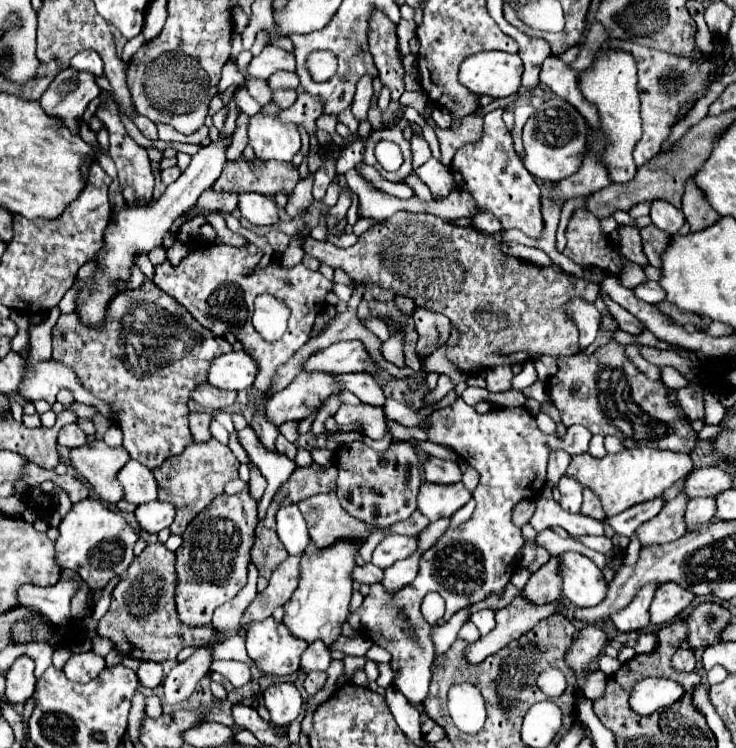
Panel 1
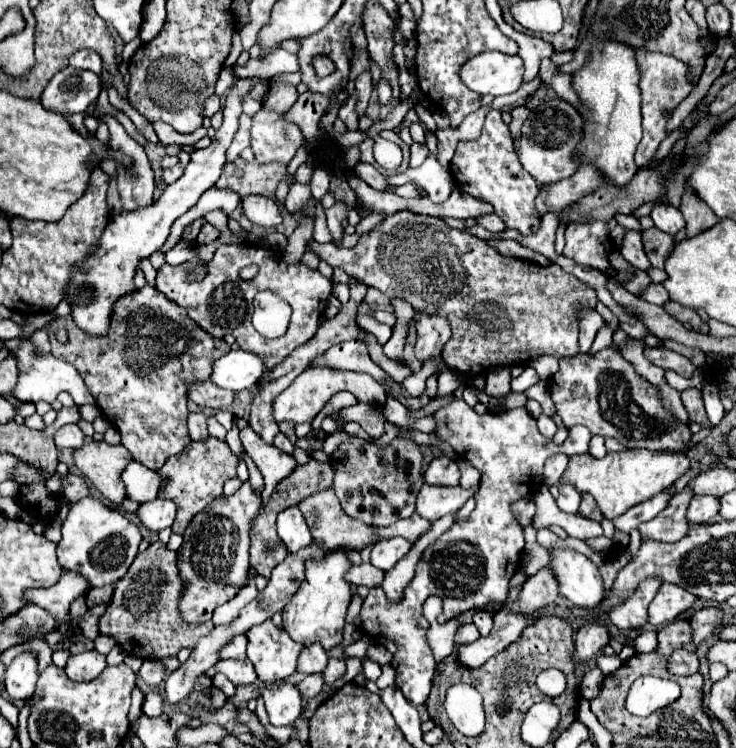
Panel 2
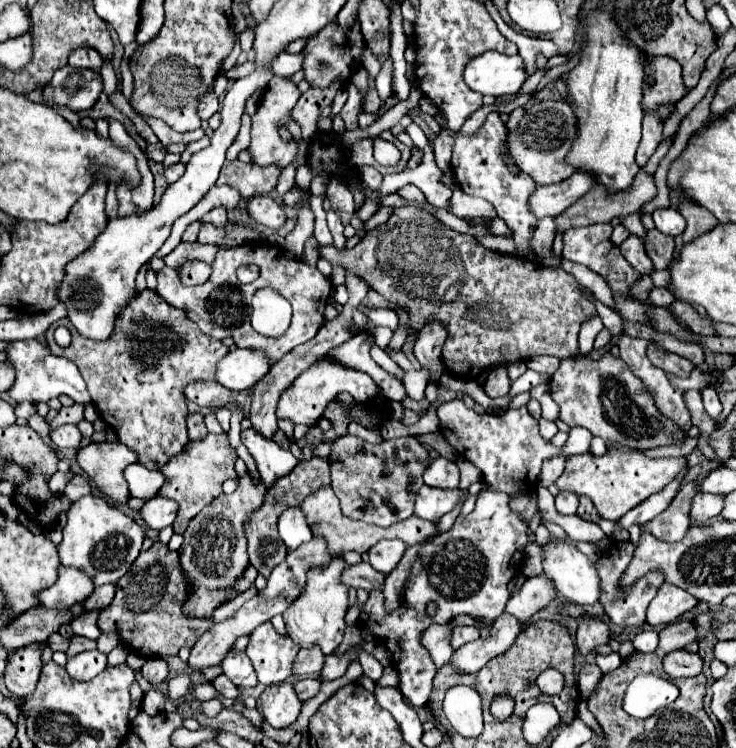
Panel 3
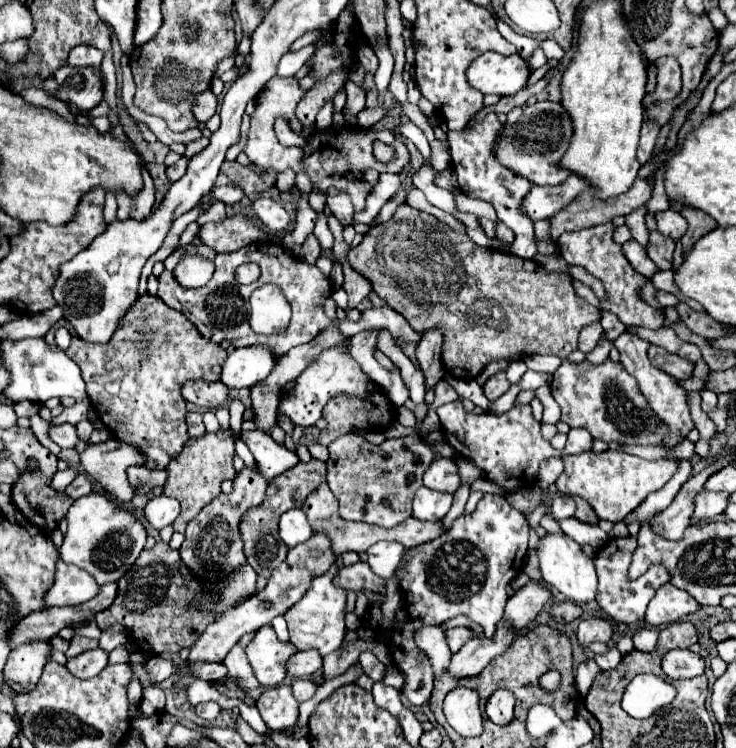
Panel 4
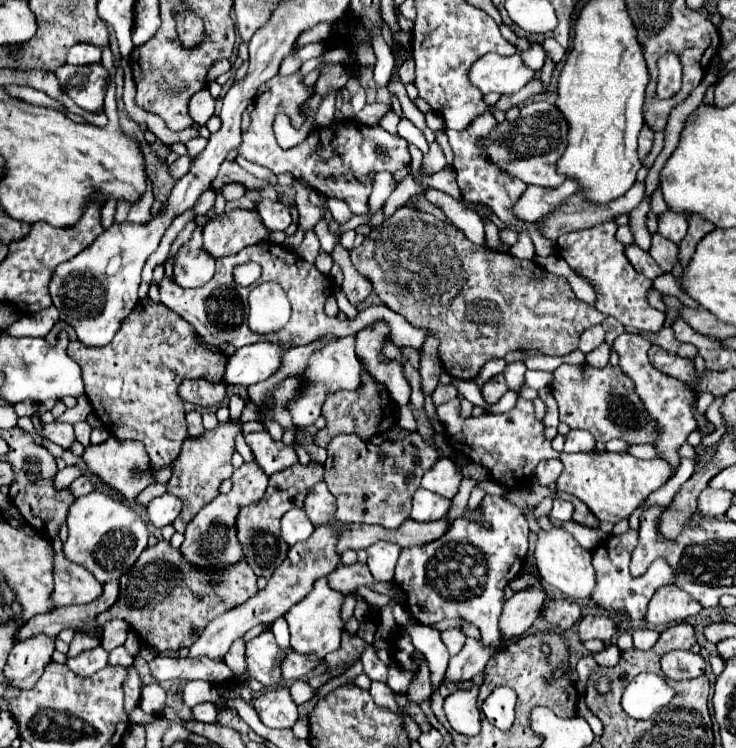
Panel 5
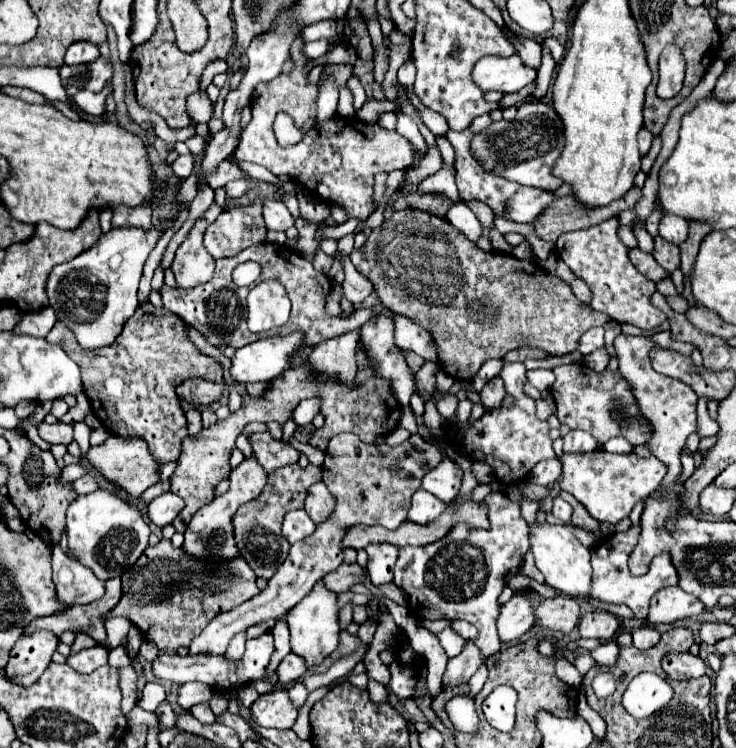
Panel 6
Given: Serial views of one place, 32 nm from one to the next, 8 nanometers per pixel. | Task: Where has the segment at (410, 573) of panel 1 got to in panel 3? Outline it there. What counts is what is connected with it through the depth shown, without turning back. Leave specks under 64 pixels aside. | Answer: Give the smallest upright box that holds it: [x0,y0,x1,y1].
[384,546,418,612]

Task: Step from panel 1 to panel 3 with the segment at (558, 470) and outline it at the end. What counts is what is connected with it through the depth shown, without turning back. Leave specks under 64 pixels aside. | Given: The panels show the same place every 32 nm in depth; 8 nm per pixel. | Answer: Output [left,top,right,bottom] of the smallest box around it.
[540,456,564,488]

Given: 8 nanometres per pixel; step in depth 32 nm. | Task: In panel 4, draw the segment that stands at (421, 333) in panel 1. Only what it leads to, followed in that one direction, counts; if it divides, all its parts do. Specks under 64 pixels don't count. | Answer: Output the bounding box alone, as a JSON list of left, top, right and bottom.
[416,330,446,390]

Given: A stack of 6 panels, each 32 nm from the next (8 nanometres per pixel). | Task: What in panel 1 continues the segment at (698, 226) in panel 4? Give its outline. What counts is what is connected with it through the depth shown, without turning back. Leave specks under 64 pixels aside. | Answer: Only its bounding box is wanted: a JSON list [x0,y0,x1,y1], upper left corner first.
[682,178,720,232]

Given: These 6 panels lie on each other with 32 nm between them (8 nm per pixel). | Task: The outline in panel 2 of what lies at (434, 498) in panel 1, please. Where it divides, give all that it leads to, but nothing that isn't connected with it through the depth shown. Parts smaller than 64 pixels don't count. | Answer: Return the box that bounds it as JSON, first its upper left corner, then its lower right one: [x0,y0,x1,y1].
[416,484,478,522]

